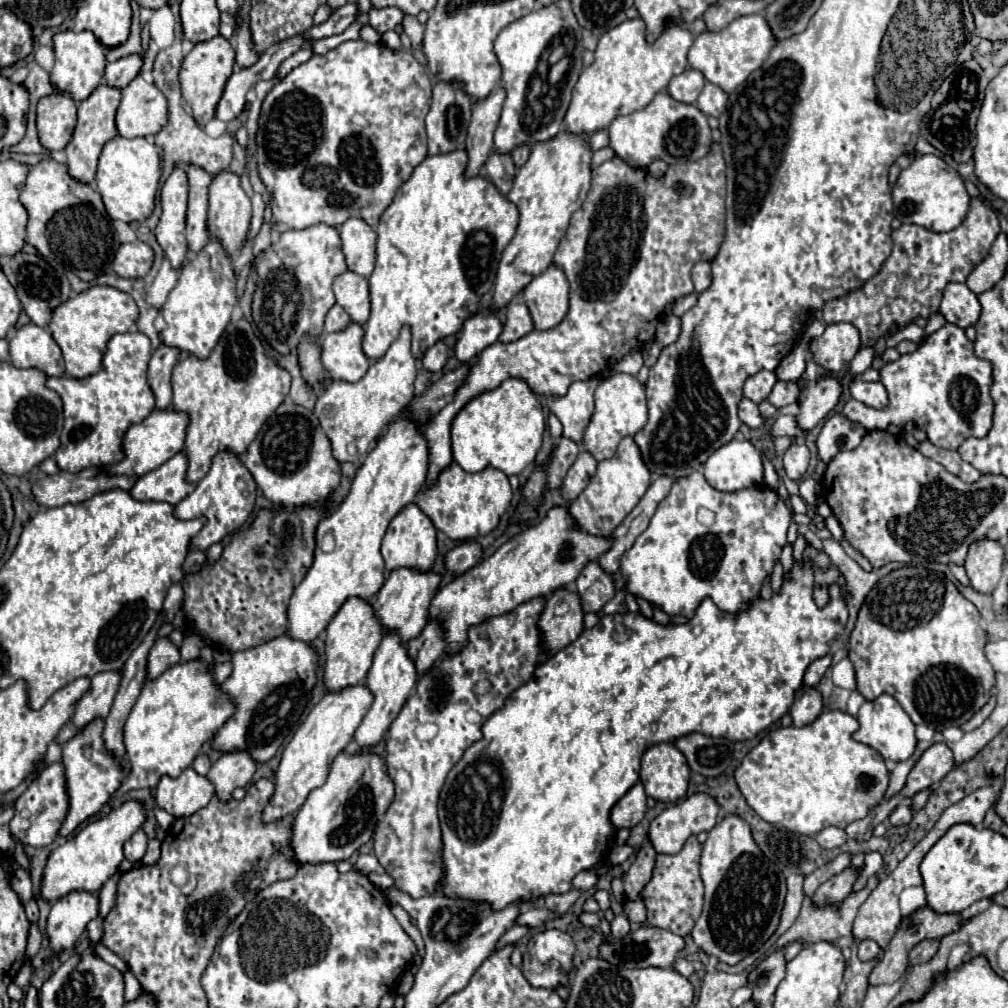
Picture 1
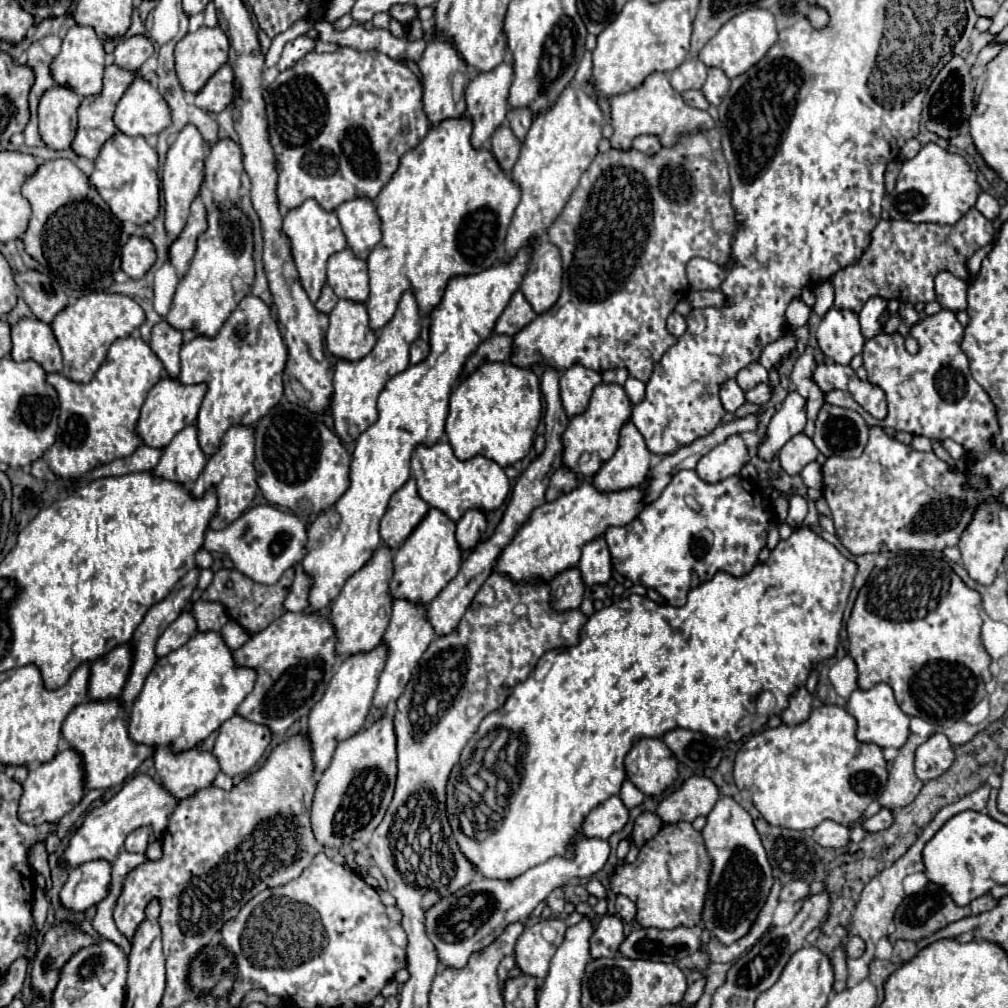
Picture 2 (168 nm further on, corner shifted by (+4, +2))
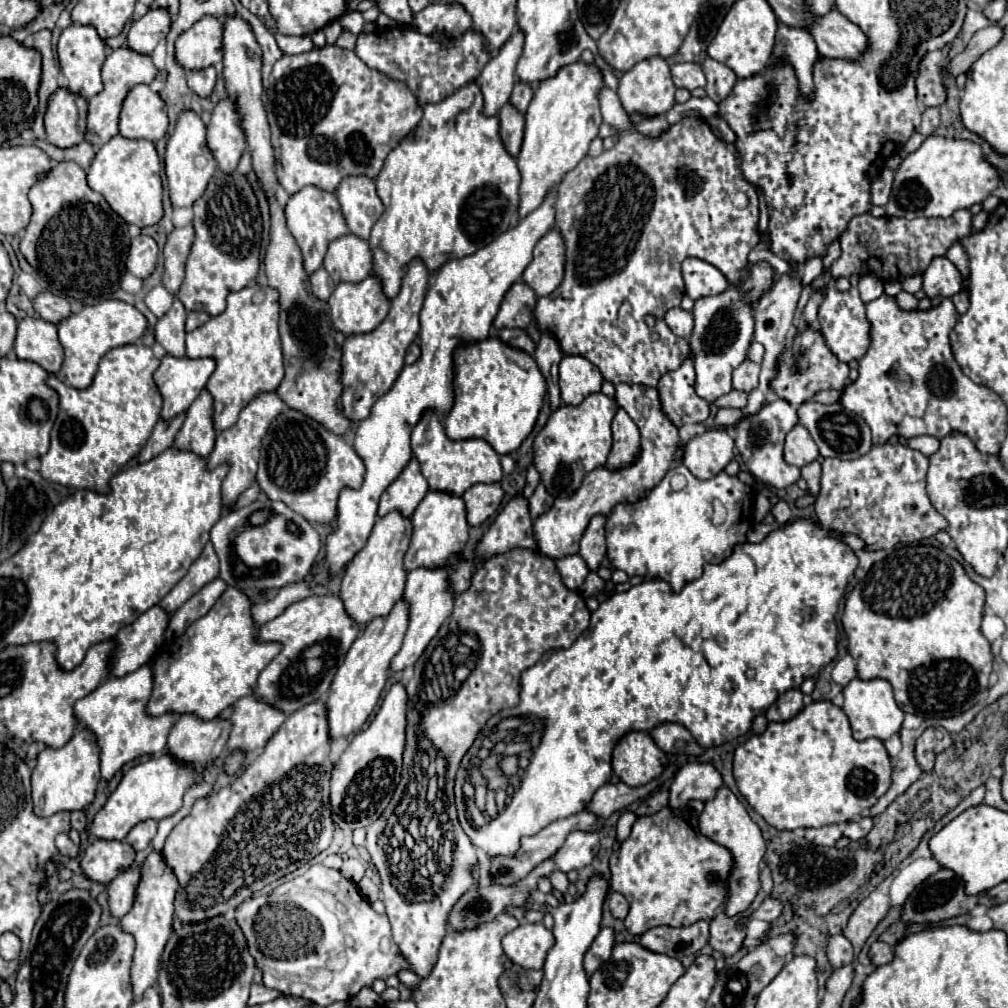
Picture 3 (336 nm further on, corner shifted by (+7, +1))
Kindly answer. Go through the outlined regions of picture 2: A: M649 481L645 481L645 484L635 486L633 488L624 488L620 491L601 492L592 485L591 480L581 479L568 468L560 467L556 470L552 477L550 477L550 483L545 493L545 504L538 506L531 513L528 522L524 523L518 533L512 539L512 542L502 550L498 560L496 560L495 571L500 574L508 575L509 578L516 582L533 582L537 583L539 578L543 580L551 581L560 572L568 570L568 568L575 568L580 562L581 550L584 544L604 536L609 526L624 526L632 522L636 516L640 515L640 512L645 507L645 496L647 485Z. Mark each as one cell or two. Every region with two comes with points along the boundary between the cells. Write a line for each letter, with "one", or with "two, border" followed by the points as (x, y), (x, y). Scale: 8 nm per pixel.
A: two, border (581, 479), (566, 493), (545, 502)

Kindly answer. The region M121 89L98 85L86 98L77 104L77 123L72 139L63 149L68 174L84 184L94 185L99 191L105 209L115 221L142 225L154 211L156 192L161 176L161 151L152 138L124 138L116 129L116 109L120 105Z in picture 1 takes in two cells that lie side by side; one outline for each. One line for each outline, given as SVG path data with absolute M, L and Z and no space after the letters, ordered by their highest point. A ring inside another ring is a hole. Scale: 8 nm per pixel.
M101 84L86 100L77 104L76 127L72 139L62 151L63 155L68 156L68 159L64 158L63 160L66 163L68 174L77 182L94 185L102 147L114 136L119 135L118 129L116 129L115 115L116 109L120 105L120 99L121 89Z
M114 136L102 147L94 187L99 191L105 209L115 221L142 225L154 211L161 176L161 151L152 138Z

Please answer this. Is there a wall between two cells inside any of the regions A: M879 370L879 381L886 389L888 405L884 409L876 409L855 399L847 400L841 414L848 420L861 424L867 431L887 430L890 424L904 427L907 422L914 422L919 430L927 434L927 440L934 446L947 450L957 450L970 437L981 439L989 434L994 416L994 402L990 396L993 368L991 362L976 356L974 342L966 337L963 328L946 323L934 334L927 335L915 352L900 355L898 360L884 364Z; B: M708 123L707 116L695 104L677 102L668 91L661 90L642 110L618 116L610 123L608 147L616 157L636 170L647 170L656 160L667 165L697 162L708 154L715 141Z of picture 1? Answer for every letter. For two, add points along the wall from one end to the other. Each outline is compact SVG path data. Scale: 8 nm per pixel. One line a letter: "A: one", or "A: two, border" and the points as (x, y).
A: one
B: one

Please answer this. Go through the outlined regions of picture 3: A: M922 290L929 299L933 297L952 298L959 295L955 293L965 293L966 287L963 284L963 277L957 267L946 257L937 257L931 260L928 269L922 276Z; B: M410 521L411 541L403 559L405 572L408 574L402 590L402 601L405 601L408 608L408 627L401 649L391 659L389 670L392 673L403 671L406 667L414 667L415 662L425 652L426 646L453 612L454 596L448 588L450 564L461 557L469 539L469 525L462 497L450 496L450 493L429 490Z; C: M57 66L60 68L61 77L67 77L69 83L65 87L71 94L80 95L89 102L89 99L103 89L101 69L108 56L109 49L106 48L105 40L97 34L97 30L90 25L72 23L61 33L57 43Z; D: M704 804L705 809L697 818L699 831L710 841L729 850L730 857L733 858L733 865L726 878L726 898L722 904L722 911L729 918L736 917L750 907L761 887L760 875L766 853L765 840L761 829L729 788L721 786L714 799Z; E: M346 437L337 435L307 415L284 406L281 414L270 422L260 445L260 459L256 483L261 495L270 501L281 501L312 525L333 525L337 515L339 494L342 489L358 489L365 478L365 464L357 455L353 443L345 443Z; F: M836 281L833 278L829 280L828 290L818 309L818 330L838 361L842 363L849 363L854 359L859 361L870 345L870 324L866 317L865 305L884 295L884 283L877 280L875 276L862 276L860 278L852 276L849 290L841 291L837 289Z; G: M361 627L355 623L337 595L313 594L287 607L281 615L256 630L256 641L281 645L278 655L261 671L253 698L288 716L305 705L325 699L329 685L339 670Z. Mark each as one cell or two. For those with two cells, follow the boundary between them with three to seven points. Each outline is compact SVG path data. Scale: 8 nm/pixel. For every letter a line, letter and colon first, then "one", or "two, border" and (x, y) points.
A: one
B: two, border (449, 566), (442, 566), (440, 568), (420, 567), (408, 573)
C: one
D: one
E: one
F: two, border (858, 278), (857, 290), (860, 298), (865, 303)
G: one

